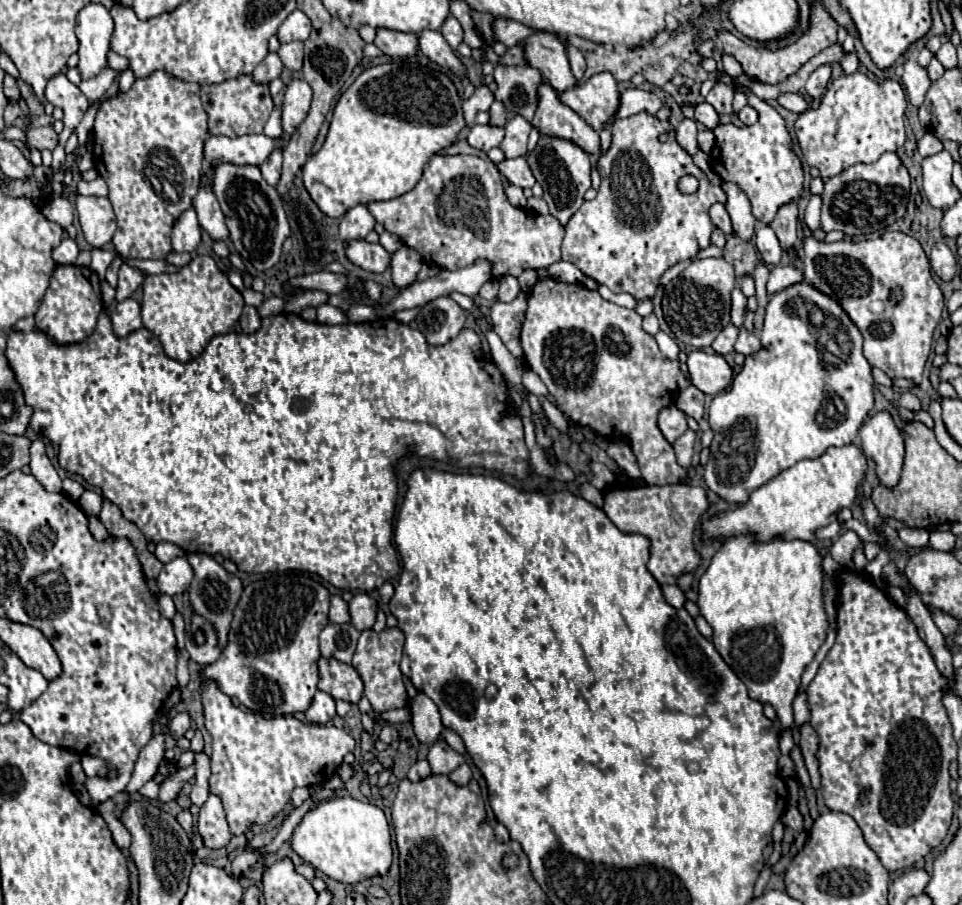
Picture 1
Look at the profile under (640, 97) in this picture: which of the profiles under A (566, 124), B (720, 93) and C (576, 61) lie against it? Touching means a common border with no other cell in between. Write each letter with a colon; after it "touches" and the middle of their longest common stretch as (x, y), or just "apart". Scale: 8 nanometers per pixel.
A: apart
B: apart
C: apart

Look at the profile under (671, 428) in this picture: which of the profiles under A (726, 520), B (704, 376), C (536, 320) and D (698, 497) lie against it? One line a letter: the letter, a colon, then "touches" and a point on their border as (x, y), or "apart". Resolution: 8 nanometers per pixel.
A: apart
B: apart
C: touches (658, 425)
D: apart

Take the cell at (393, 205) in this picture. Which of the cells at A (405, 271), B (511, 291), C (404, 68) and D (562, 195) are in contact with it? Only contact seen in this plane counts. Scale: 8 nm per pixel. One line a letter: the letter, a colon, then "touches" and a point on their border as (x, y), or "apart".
A: touches (416, 251)
B: touches (507, 275)
C: touches (407, 191)
D: touches (556, 219)

